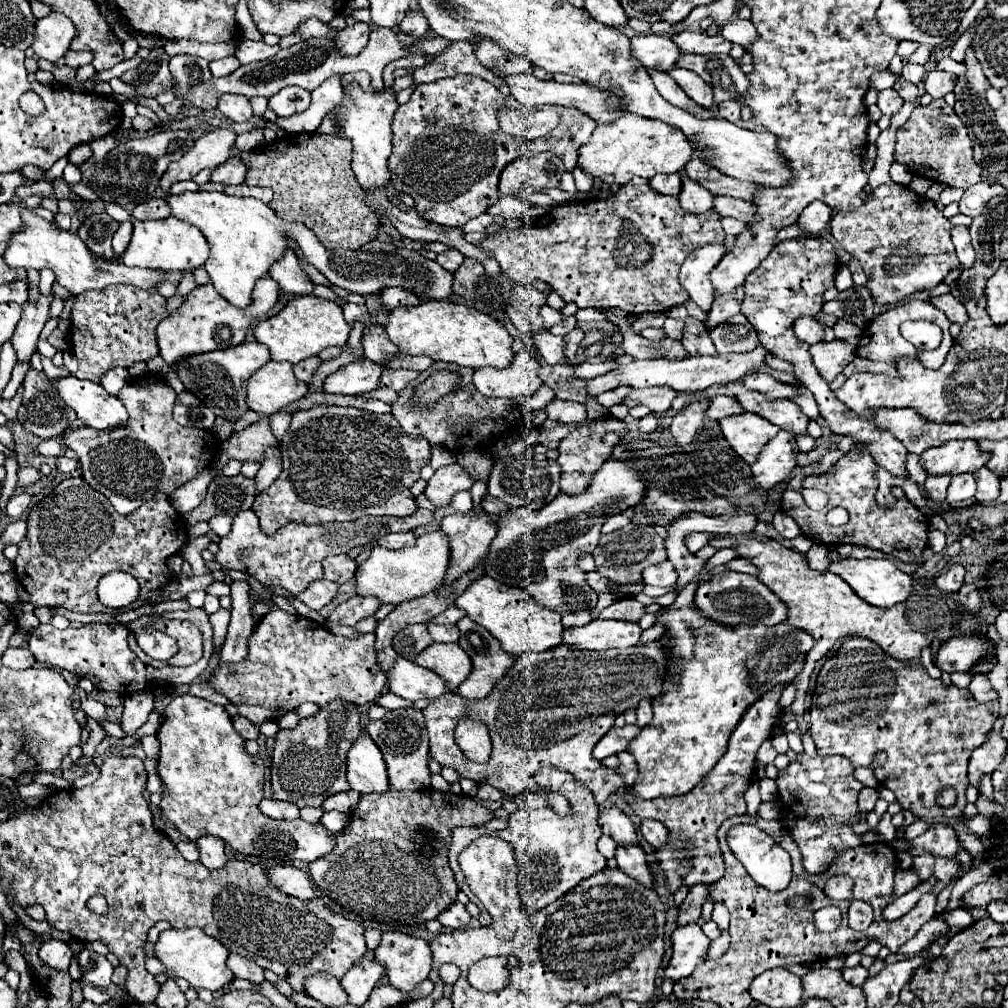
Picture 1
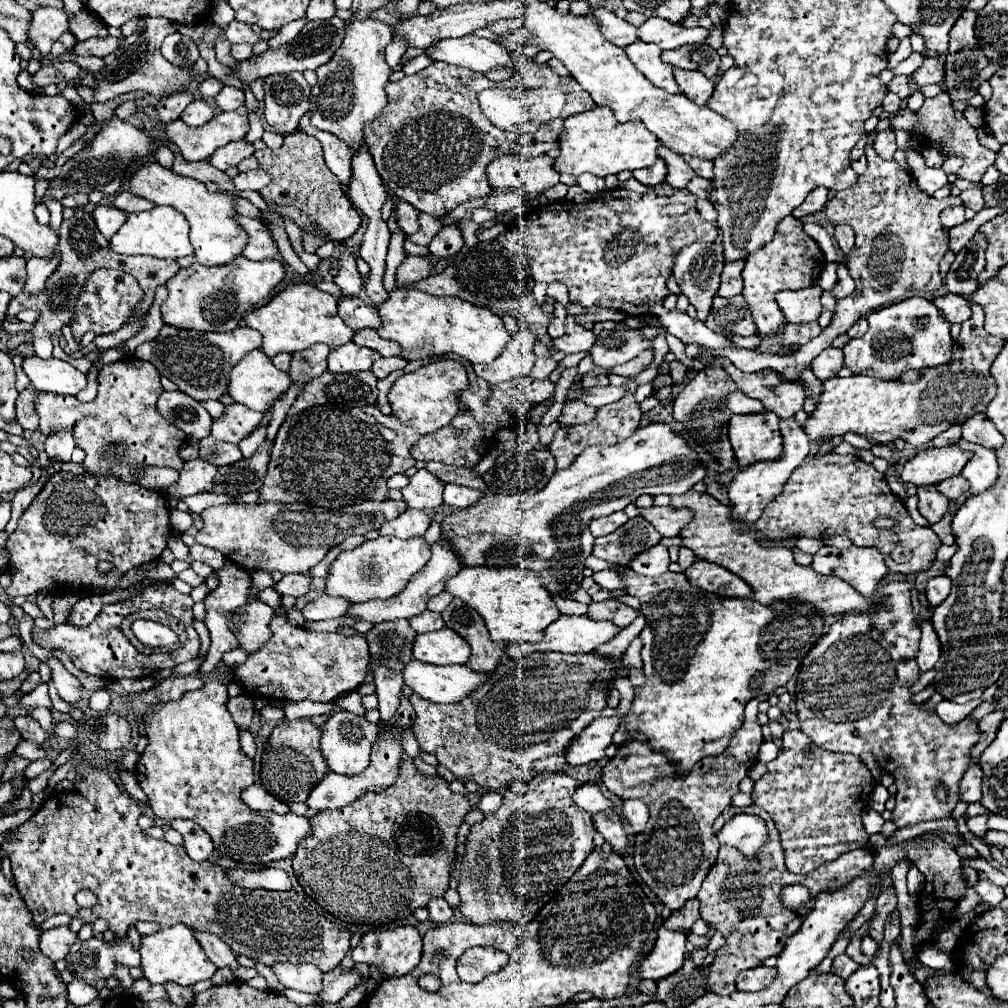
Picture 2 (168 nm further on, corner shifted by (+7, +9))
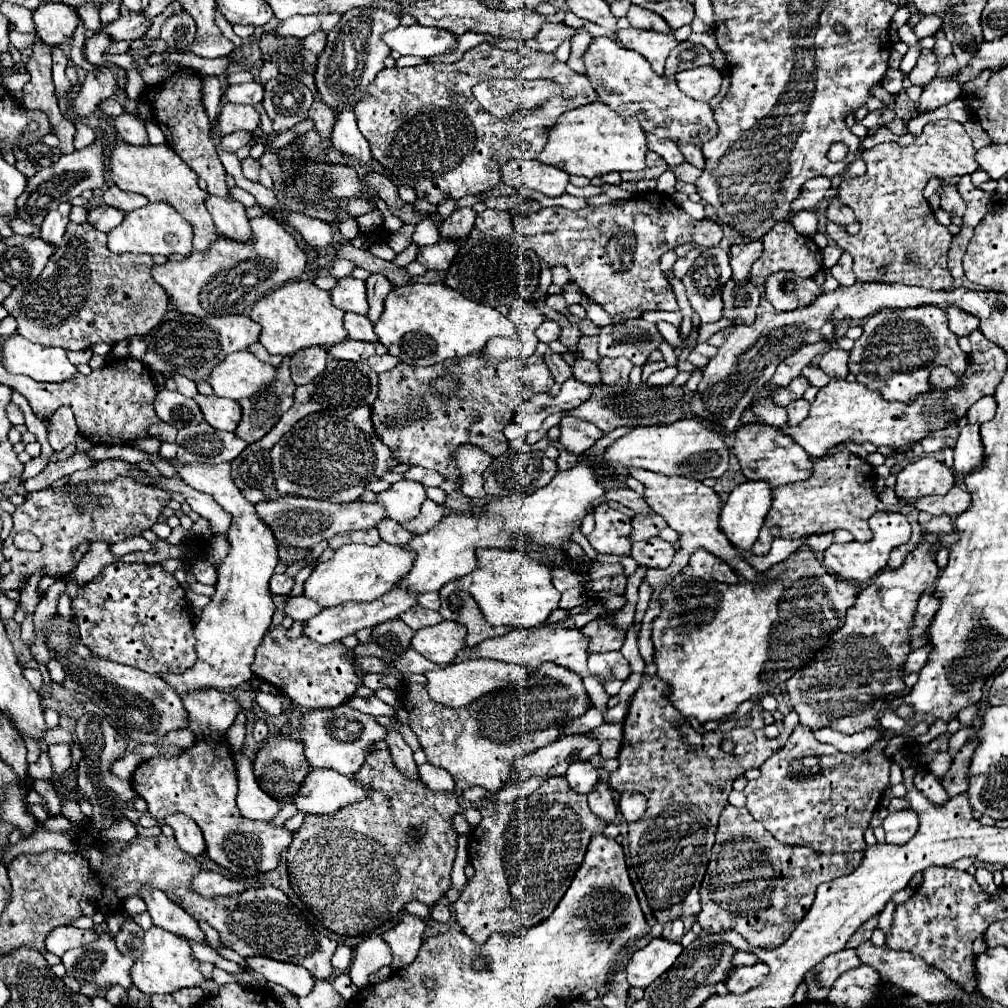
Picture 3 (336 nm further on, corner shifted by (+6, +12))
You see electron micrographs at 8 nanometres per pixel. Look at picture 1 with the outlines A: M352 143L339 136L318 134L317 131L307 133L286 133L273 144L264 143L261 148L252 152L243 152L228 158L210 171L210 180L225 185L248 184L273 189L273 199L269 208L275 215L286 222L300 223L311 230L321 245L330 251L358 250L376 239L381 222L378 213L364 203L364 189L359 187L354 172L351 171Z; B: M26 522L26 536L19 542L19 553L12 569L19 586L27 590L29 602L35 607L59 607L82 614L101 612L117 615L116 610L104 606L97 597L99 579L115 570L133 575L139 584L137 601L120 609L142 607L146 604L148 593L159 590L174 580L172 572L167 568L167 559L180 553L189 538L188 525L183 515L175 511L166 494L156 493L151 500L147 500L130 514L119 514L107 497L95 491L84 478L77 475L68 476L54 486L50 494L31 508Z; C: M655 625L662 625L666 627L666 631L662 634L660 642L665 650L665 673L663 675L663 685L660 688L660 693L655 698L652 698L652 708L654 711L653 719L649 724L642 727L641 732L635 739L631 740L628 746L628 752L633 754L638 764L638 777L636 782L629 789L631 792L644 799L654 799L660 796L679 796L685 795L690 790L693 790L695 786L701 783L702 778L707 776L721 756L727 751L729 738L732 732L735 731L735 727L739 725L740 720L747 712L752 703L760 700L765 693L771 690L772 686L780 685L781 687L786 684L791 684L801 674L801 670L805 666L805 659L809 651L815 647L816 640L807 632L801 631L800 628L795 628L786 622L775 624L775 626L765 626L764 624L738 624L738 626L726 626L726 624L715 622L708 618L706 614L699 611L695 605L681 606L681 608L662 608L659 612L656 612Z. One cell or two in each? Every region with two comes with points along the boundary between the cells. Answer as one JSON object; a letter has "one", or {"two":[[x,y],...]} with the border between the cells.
{"A":{"two":[[242,153],[242,161],[248,168],[245,177],[246,182]]},"B":"one","C":"one"}

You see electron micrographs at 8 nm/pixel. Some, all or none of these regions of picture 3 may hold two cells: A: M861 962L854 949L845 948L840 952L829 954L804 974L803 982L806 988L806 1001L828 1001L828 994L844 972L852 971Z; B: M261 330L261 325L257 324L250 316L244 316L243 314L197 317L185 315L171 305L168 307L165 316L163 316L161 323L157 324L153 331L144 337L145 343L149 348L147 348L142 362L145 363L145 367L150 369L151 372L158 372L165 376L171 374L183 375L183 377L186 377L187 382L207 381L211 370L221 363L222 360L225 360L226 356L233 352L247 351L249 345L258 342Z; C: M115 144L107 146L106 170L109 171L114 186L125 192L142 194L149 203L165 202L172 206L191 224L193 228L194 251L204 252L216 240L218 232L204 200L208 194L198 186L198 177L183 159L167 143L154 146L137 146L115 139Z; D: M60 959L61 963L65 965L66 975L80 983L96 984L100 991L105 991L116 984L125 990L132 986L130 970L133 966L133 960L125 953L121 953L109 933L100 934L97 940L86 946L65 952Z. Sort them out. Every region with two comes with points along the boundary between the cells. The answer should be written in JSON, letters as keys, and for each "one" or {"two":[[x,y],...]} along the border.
{"A":"one","B":"one","C":"one","D":"one"}

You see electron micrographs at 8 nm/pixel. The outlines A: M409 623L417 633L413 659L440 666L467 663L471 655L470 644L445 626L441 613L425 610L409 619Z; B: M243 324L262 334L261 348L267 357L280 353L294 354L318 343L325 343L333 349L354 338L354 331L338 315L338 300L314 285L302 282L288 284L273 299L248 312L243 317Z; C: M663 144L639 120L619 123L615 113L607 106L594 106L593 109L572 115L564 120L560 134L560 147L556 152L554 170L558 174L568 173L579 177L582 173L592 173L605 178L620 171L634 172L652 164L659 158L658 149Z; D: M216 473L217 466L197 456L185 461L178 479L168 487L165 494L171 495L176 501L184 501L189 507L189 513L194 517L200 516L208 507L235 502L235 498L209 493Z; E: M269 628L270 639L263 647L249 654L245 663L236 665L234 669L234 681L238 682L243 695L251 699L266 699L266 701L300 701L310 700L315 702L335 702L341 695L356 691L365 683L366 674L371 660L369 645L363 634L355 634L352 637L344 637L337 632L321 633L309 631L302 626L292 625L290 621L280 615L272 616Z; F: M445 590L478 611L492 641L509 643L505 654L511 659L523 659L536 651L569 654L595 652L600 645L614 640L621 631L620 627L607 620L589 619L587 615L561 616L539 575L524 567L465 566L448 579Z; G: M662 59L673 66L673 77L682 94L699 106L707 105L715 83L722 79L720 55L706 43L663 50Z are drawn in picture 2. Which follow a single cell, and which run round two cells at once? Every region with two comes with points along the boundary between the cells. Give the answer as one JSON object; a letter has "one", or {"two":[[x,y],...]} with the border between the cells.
{"A":{"two":[[444,626],[436,630],[417,634]]},"B":"one","C":"one","D":{"two":[[208,492],[189,494],[181,499]]},"E":"one","F":{"two":[[561,616],[558,616],[547,625],[542,637],[538,641],[518,641],[509,644]]},"G":{"two":[[673,68],[677,66],[679,68],[699,70],[714,84]]}}

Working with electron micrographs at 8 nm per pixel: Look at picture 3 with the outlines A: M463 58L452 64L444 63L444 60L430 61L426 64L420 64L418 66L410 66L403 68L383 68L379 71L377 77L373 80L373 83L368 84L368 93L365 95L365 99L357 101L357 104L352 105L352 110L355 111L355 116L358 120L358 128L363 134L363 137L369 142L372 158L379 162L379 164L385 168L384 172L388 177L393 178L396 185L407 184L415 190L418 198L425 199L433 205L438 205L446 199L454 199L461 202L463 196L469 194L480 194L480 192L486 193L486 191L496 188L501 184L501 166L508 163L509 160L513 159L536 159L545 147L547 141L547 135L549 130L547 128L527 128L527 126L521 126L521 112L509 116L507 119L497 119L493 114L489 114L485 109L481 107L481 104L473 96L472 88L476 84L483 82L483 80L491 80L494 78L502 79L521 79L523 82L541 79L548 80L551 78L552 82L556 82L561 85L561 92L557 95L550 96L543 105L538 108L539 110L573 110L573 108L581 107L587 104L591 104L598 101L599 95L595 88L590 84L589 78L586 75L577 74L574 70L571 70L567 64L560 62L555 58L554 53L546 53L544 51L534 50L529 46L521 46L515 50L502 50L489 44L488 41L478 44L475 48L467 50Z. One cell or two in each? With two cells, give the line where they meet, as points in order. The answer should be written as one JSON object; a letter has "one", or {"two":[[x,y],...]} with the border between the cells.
{"A":"one"}

